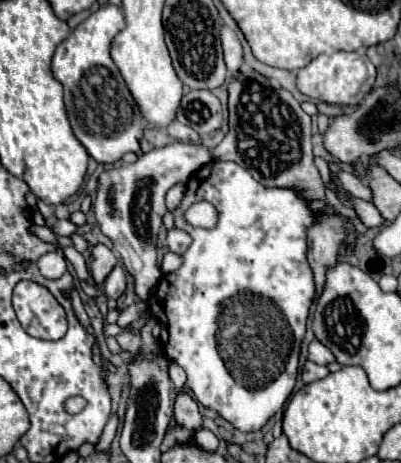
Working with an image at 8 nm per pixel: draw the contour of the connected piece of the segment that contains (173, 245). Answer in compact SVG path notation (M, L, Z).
M170 229L168 231L168 249L174 253L184 253L192 243L192 237L180 229Z

